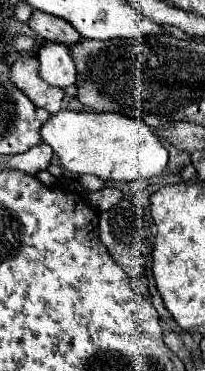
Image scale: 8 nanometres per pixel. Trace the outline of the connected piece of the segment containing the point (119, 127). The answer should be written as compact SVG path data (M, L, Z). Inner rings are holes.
M61 110L41 126L41 138L53 148L65 170L71 174L93 174L105 182L149 180L163 174L169 158L167 150L145 122L113 112Z

